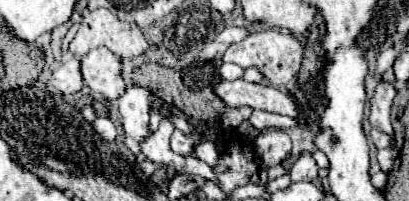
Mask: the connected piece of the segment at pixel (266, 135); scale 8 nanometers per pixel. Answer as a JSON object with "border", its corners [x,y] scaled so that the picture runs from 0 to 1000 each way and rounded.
{"border":[[[648,647],[623,697],[623,766],[638,836],[687,816],[711,756],[711,687],[692,647]]]}

